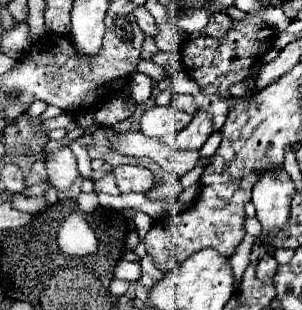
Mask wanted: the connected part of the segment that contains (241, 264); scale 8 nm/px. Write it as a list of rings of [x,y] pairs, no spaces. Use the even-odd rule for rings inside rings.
[[[245,236],[243,238],[243,242],[235,248],[235,252],[233,252],[233,256],[229,258],[229,262],[231,262],[231,266],[233,266],[233,272],[235,272],[235,286],[239,286],[239,282],[241,282],[241,276],[243,276],[243,272],[245,272],[245,268],[249,266],[249,254],[251,254],[251,248],[253,248],[253,244],[255,244],[255,236]]]

